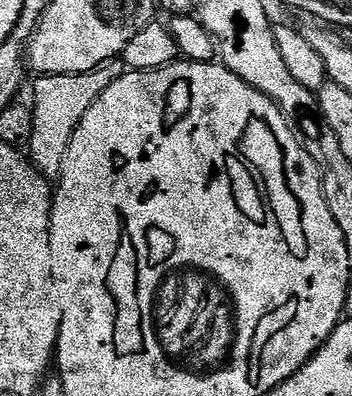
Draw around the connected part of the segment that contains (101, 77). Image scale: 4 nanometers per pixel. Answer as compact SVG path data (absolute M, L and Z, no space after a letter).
M119 57L103 62L90 73L39 75L35 79L34 104L32 103L34 128L31 129L28 154L36 170L49 182L59 179L66 152L69 150L70 140L73 139L73 134L90 105L94 104L94 100L114 80L120 79L127 73L127 70L123 59Z

